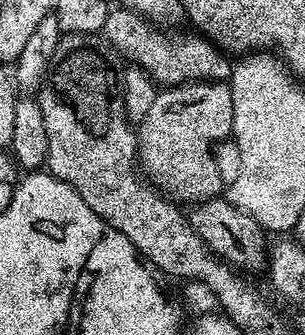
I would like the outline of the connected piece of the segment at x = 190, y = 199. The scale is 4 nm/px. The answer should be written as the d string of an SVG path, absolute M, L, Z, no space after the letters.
M193 82L157 91L146 118L138 121L136 158L139 171L161 196L168 197L177 205L195 206L203 204L205 200L217 199L225 191L226 180L225 177L220 177L220 168L212 157L212 144L218 143L219 140L227 141L231 137L233 118L234 98L227 83Z

